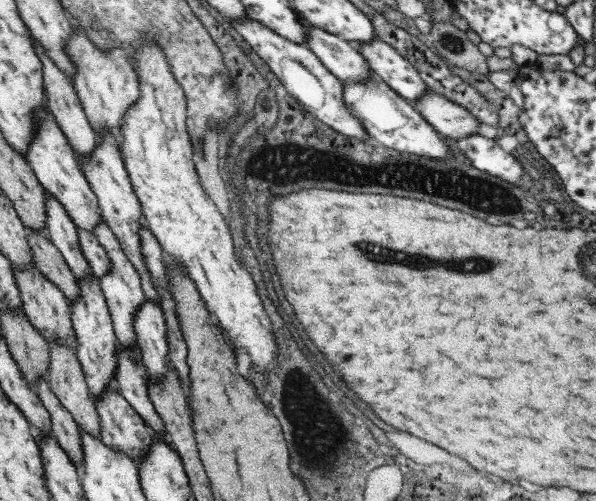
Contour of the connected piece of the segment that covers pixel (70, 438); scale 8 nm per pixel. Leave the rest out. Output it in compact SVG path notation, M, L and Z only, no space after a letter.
M40 379L35 384L35 391L49 412L51 434L66 451L76 466L83 461L81 434L72 413L60 402L60 399L51 391L47 379Z

